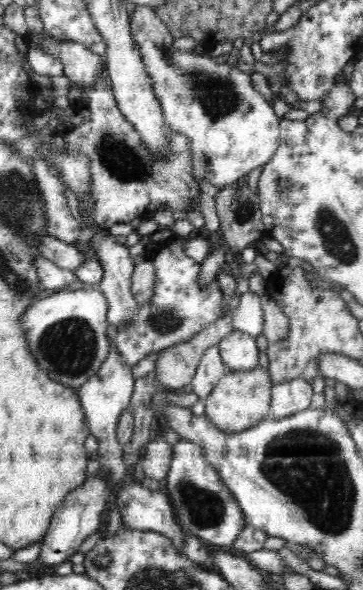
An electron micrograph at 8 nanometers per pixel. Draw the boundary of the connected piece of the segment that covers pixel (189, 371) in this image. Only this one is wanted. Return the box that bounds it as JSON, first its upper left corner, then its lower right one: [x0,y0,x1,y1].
[154,315,232,391]

